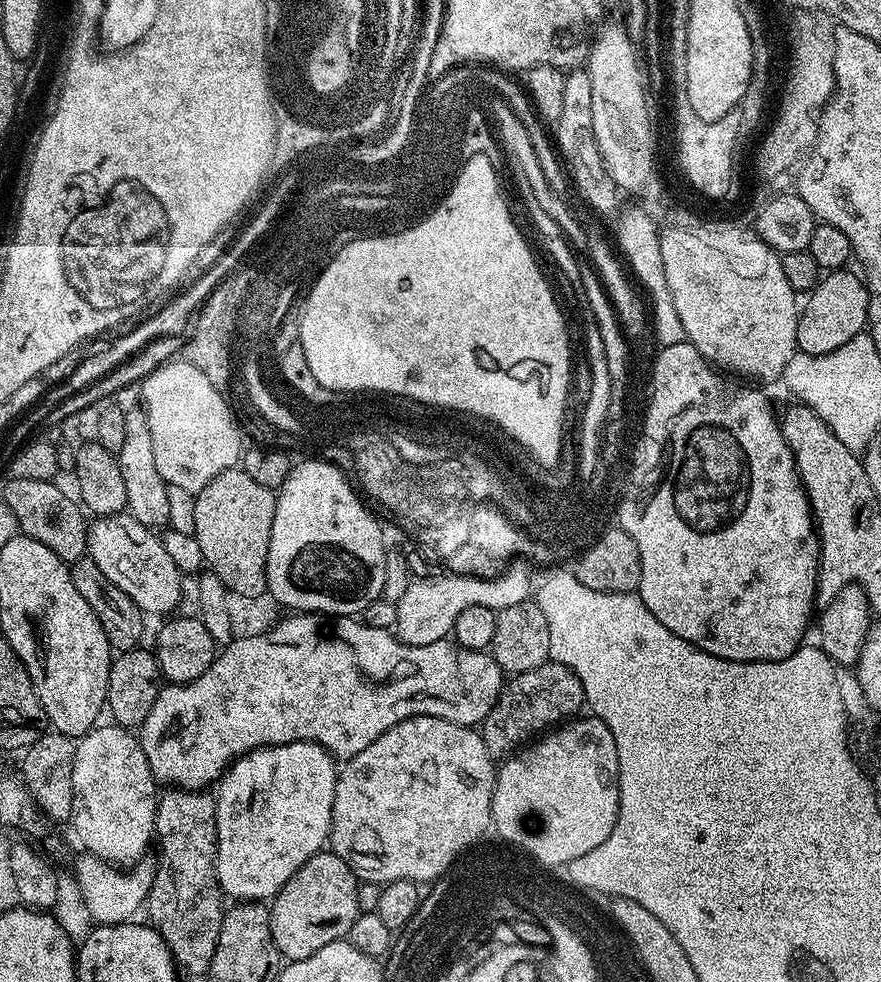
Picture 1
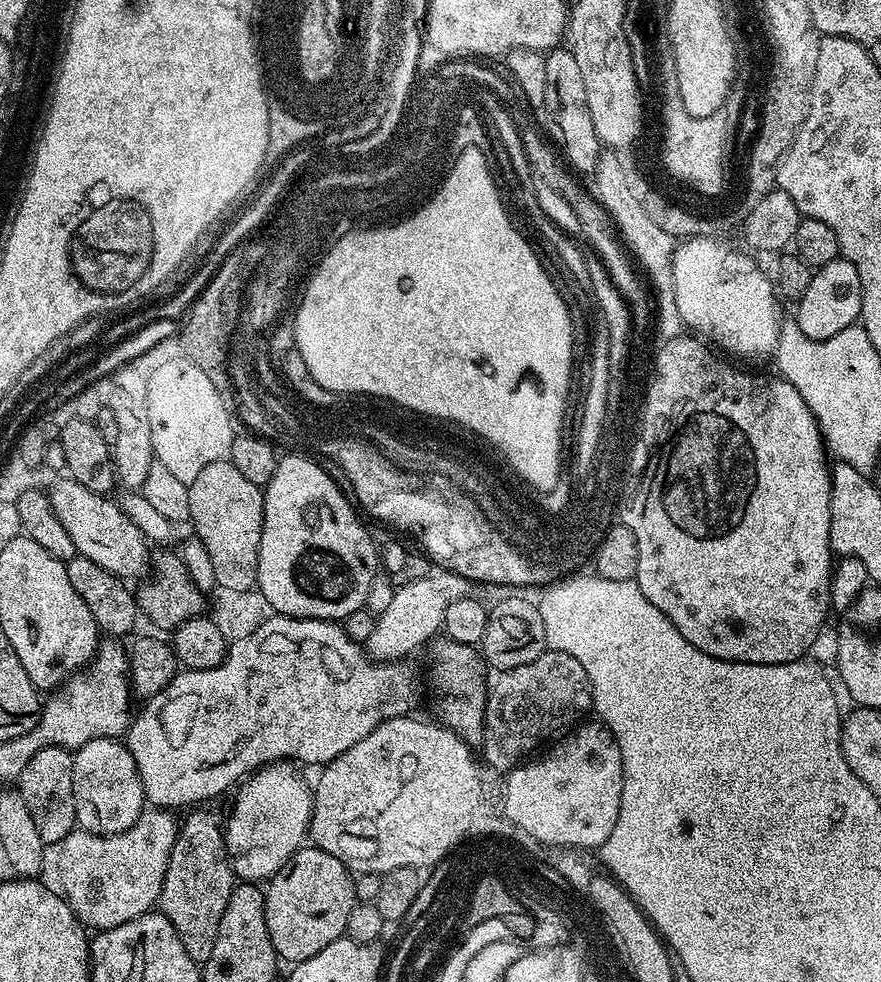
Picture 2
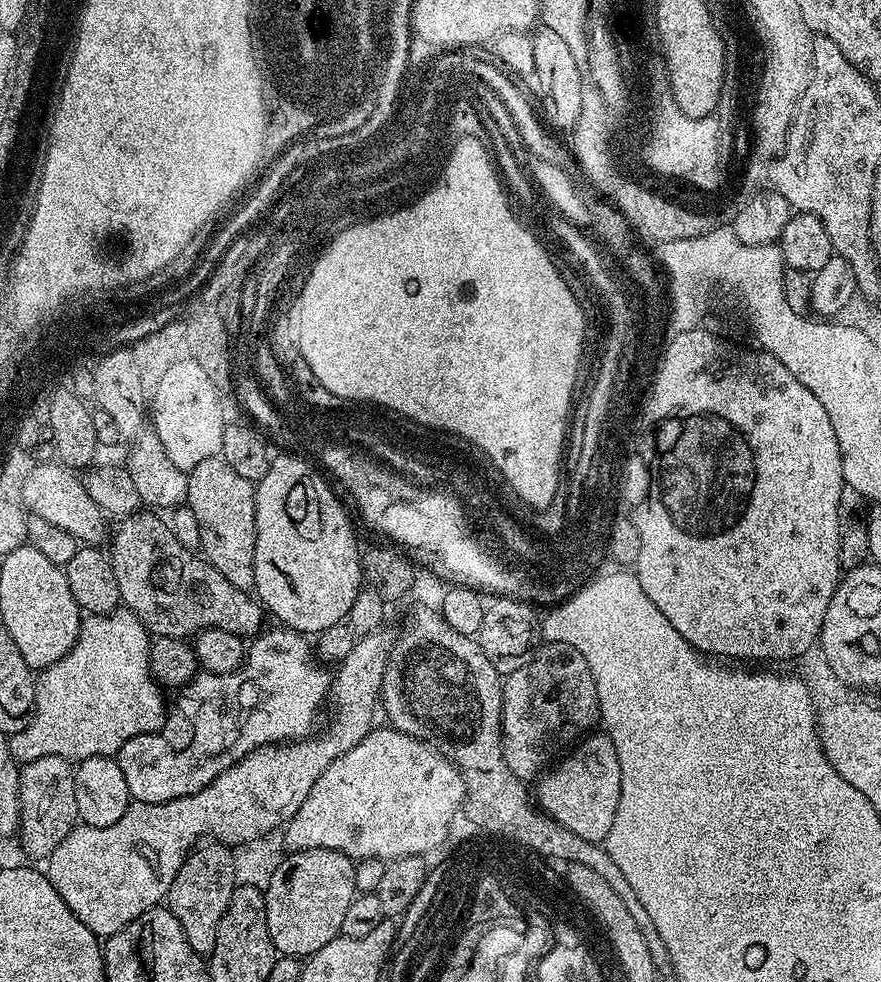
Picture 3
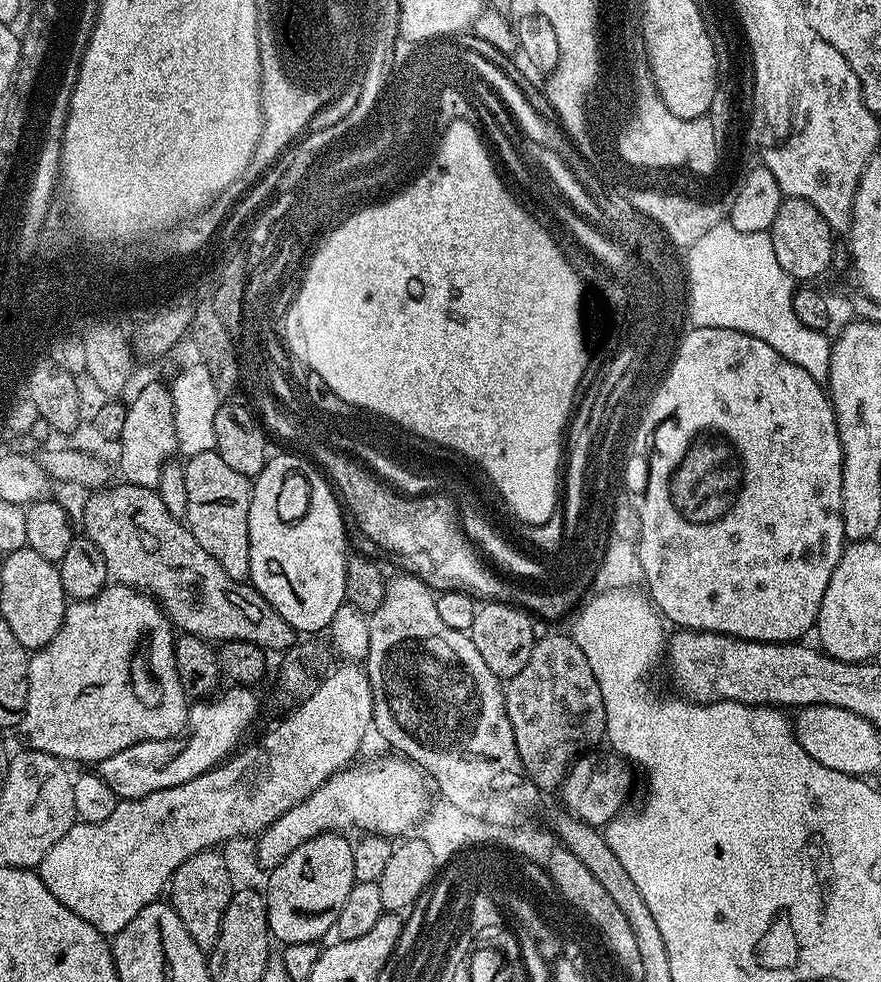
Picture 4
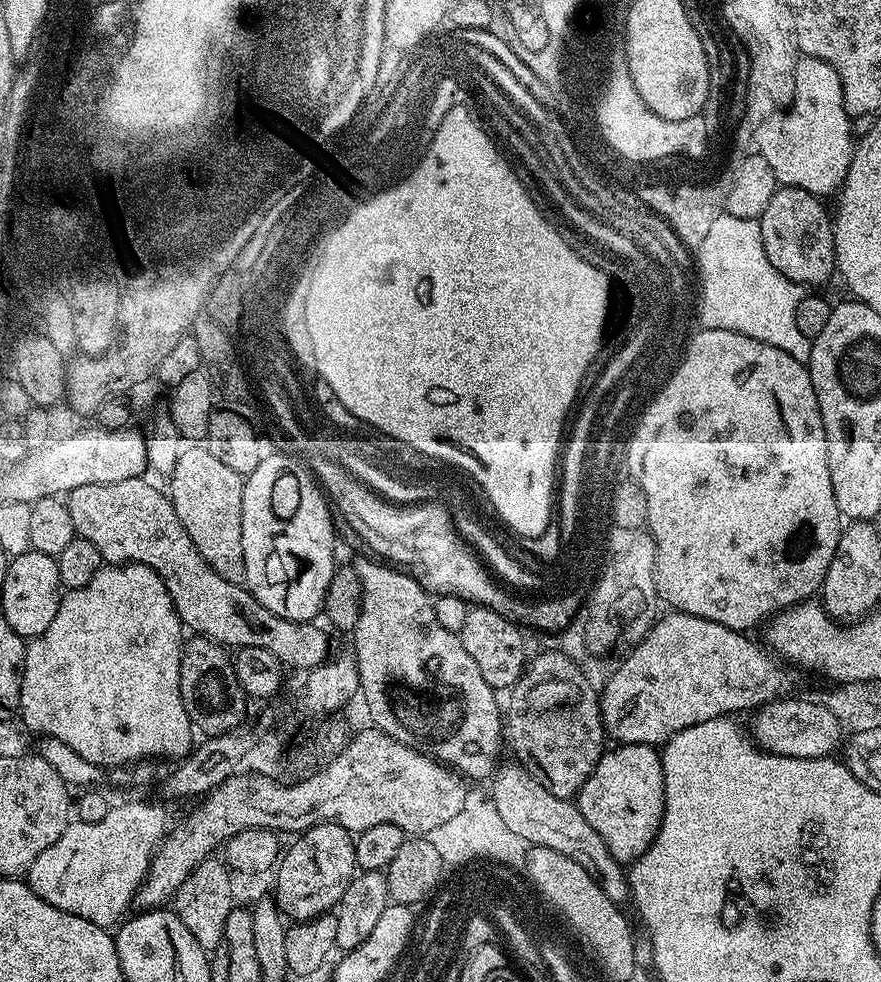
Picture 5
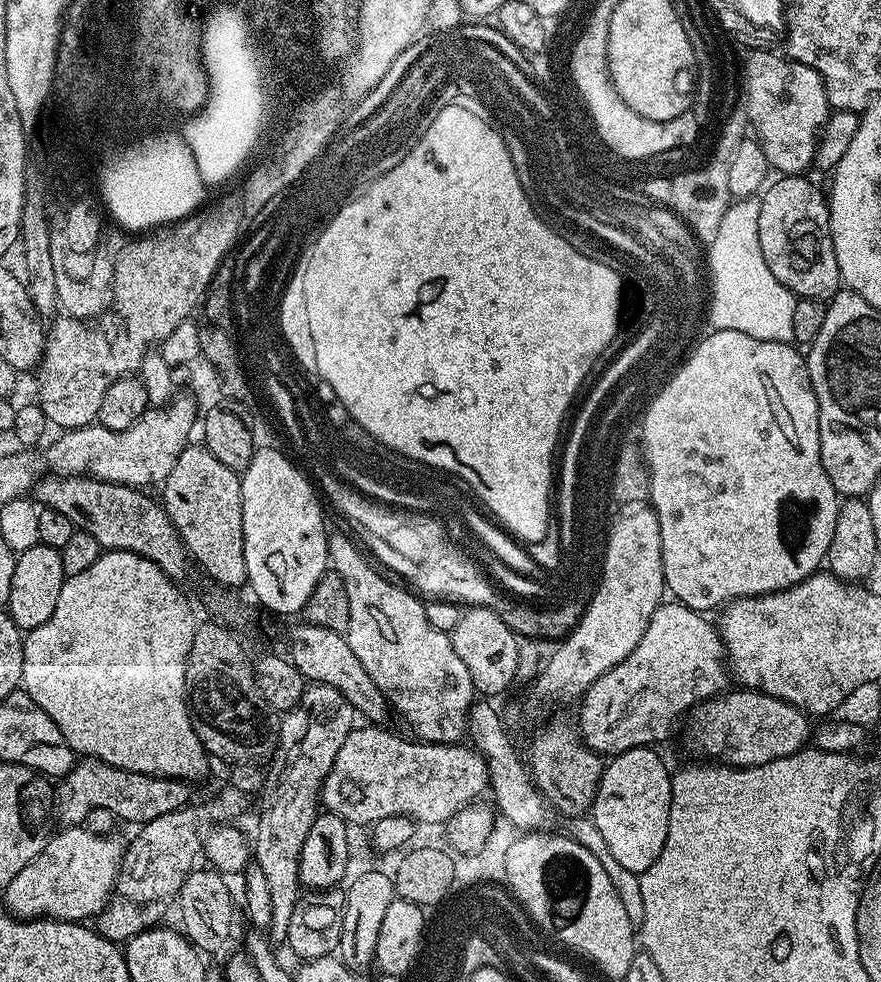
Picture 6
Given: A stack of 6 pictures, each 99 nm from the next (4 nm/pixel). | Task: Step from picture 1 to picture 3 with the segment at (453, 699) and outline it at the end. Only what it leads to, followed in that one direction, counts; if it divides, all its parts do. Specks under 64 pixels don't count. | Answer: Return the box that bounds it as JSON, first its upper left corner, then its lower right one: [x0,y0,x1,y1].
[118,626,330,803]

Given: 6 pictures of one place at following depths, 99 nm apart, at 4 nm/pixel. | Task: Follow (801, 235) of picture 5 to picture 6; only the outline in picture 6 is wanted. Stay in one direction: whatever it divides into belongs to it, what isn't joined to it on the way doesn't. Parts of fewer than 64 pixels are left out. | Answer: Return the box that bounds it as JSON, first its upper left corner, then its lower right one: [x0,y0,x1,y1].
[758,174,842,302]

